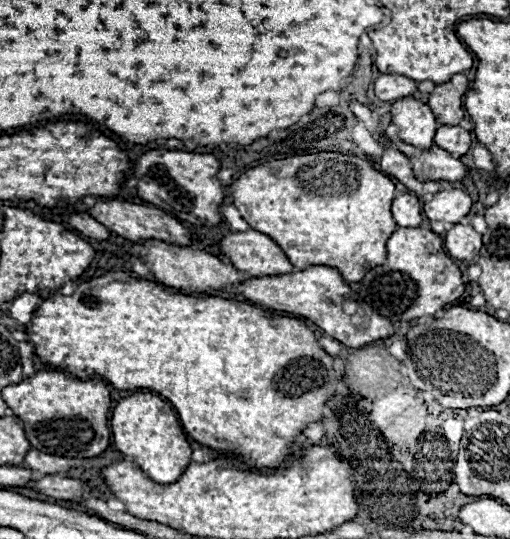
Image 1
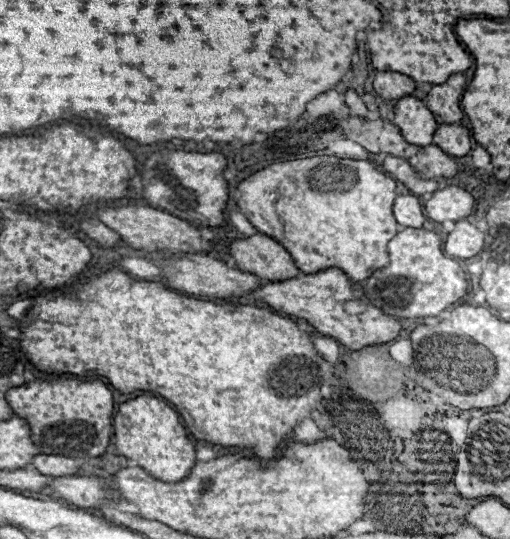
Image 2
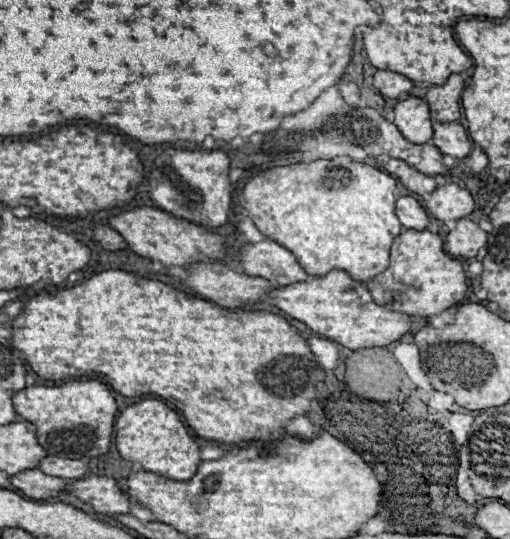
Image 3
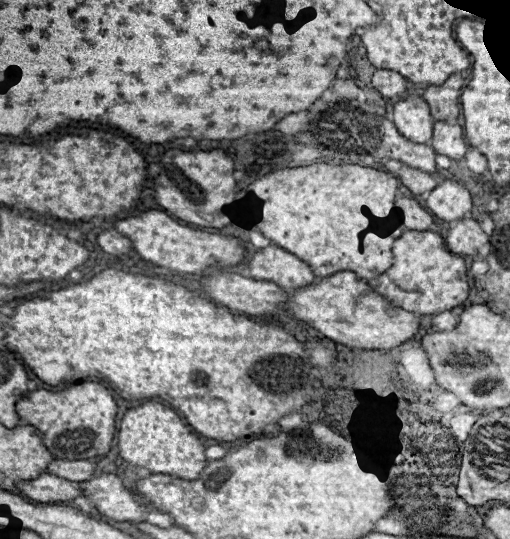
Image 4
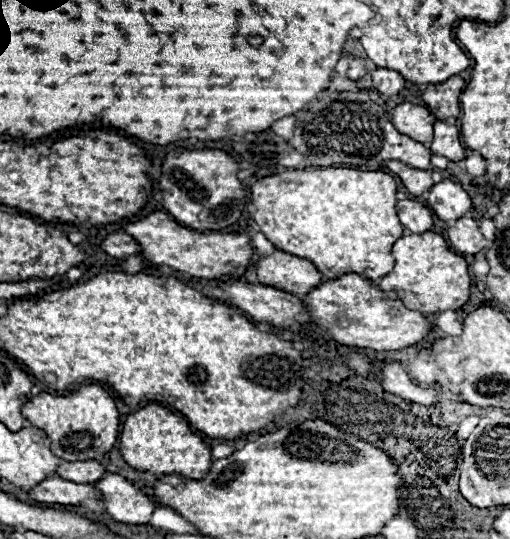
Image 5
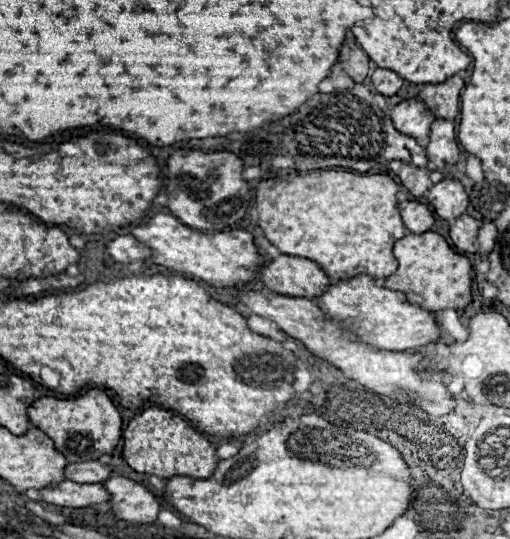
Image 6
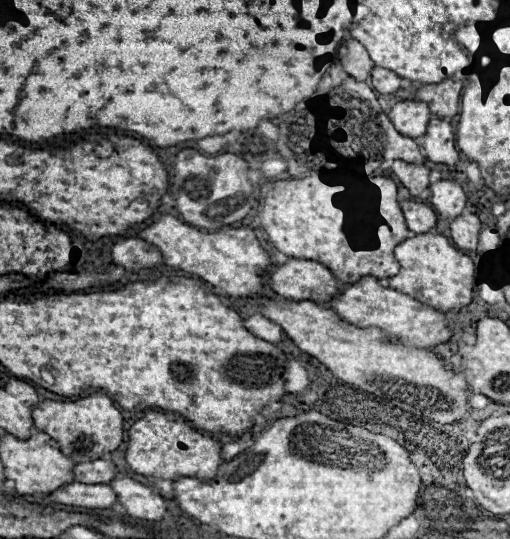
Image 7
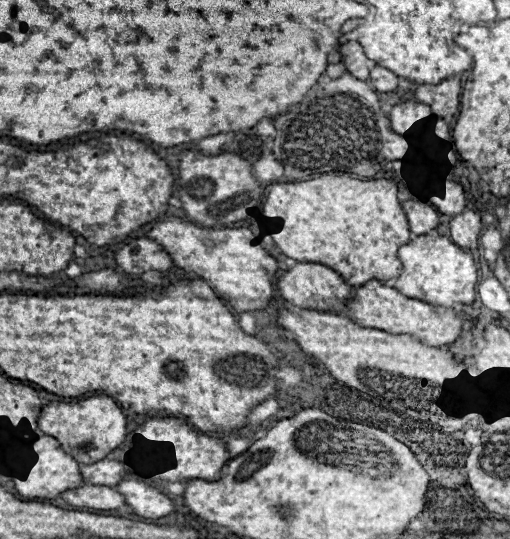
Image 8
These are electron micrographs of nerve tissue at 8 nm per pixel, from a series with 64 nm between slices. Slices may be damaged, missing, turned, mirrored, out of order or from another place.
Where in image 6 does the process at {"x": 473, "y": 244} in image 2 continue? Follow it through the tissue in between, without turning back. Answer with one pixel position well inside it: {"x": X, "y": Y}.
{"x": 464, "y": 234}

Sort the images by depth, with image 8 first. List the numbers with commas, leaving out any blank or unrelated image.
8, 7, 6, 5, 4, 3, 2, 1

